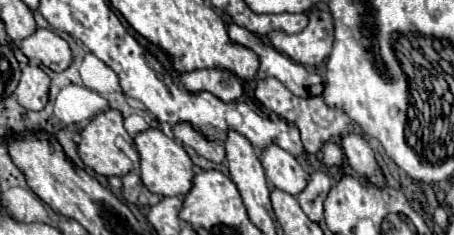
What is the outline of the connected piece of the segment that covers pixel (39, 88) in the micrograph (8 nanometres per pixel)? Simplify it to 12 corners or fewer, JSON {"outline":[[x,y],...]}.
{"outline":[[34,64],[22,70],[16,98],[26,110],[48,102],[50,78]]}

